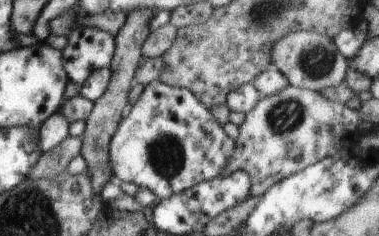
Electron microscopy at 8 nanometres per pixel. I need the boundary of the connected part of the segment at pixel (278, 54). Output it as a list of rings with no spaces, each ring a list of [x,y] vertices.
[[[295,31],[281,37],[273,47],[272,63],[287,77],[289,85],[319,92],[343,85],[349,68],[332,38],[315,31]]]

